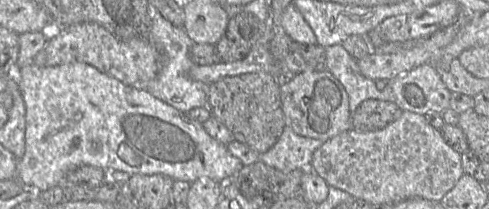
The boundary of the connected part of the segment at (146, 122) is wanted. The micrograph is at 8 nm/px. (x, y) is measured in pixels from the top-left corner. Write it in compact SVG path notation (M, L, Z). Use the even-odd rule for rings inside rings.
M80 62L68 63L57 66L40 67L34 63L19 68L18 84L26 107L26 130L25 130L25 152L23 157L18 160L16 167L16 179L26 188L32 188L35 191L44 191L54 186L62 184L66 180L67 174L80 165L91 165L101 168L107 172L113 170L123 171L129 175L143 174L163 174L174 180L194 182L201 177L208 177L220 183L233 178L243 167L241 161L233 156L227 149L227 146L219 143L204 130L201 123L193 120L188 114L185 114L167 103L155 98L146 90L139 90L127 86L114 77L101 72L97 68Z

